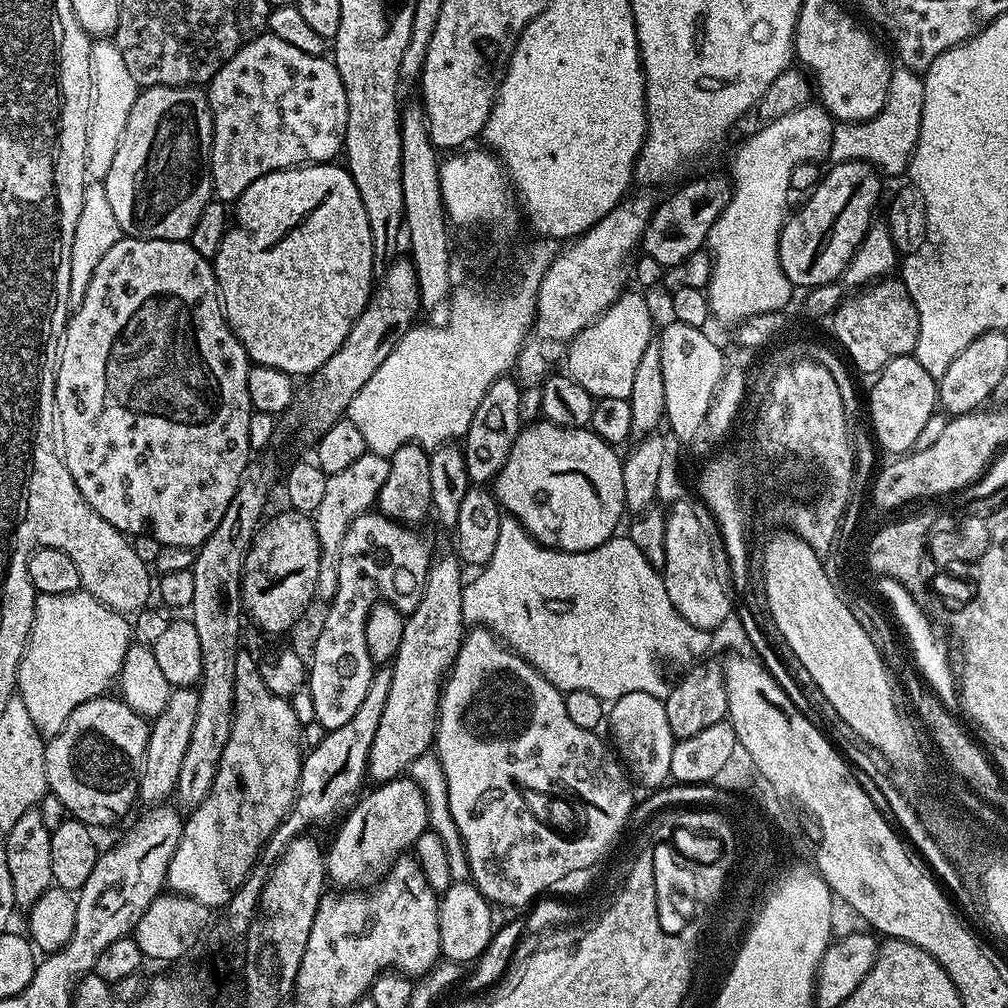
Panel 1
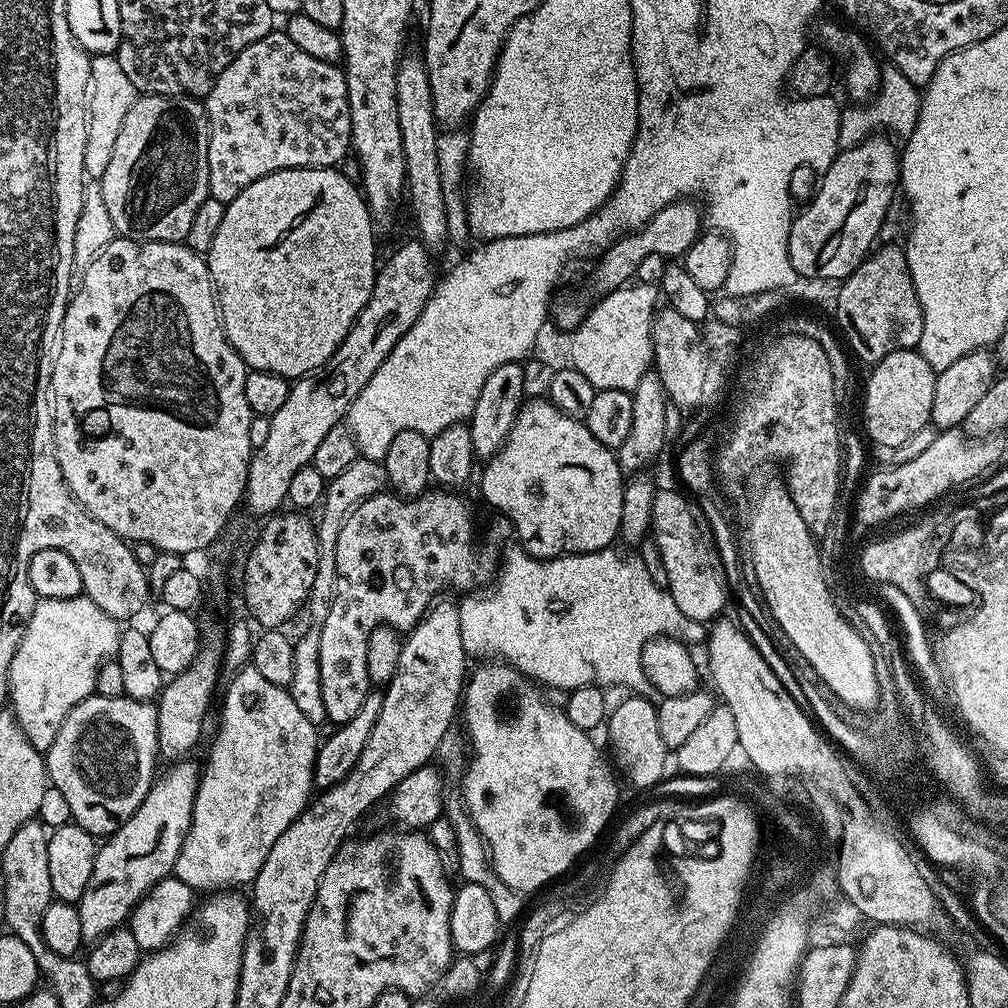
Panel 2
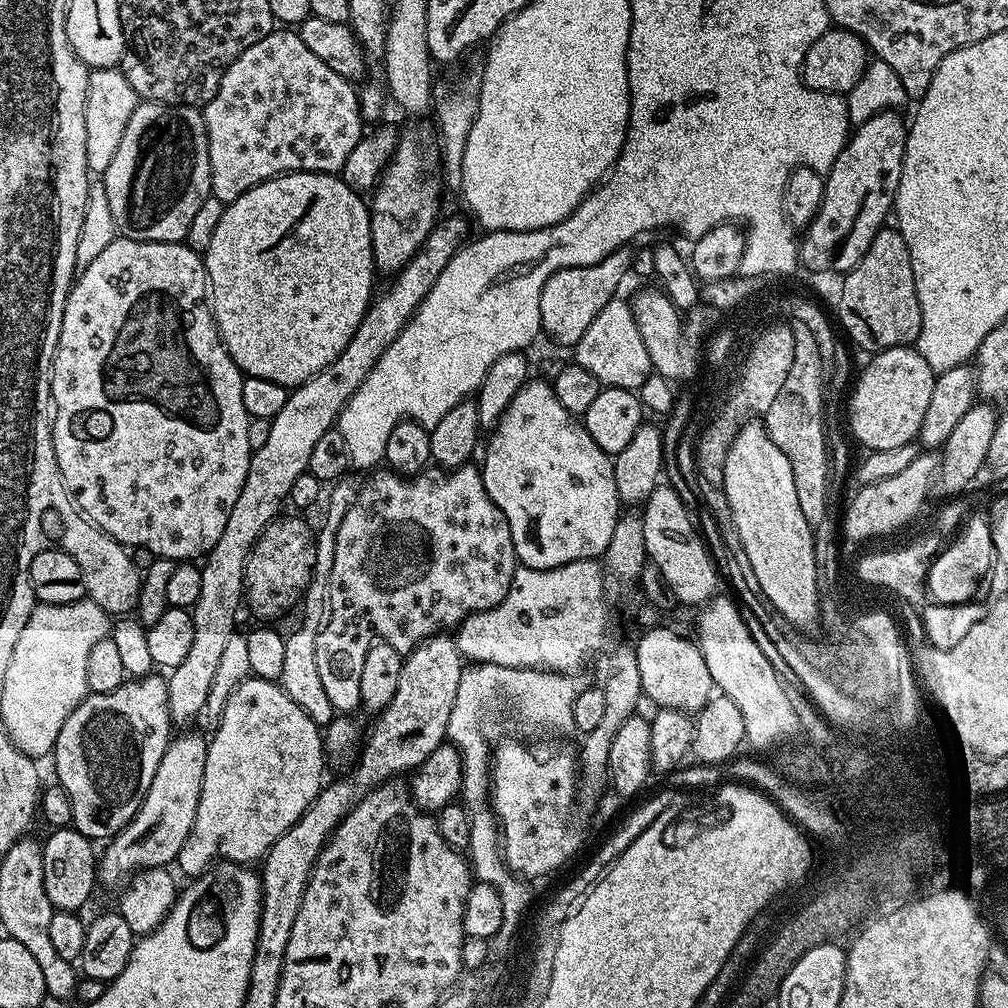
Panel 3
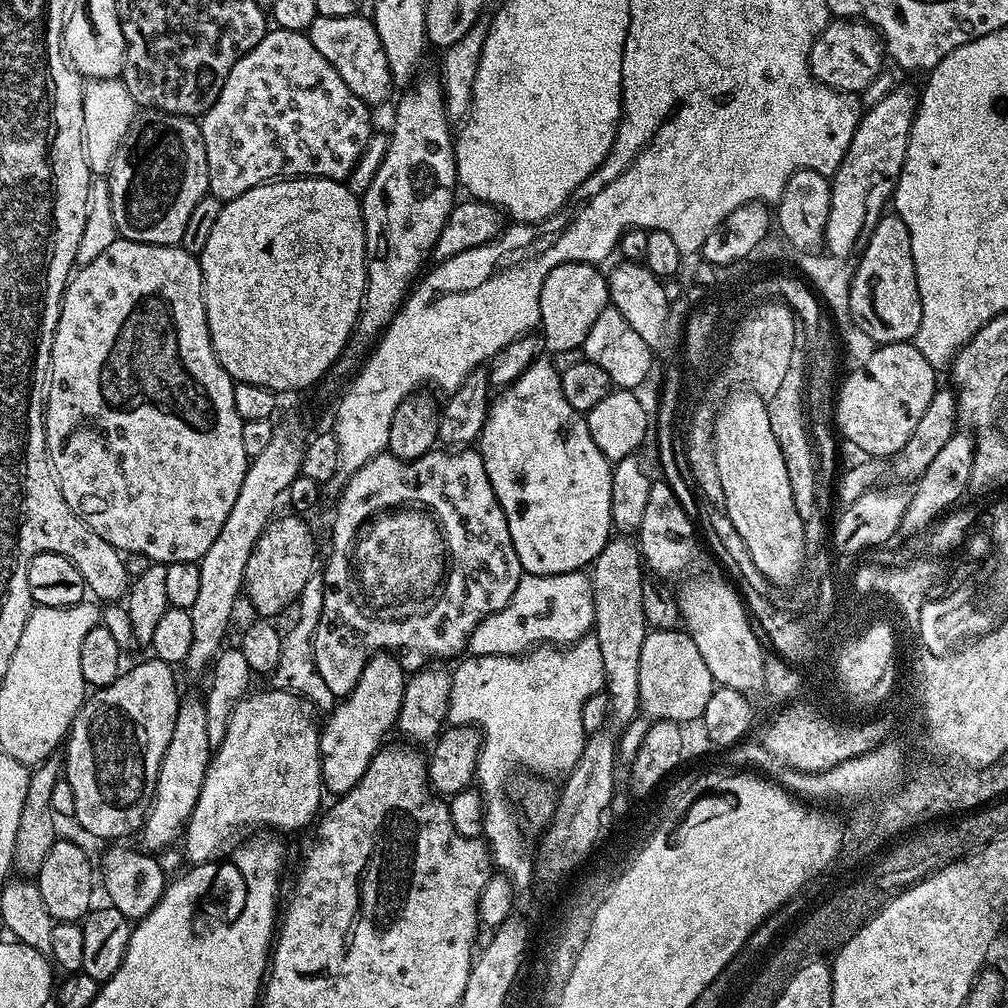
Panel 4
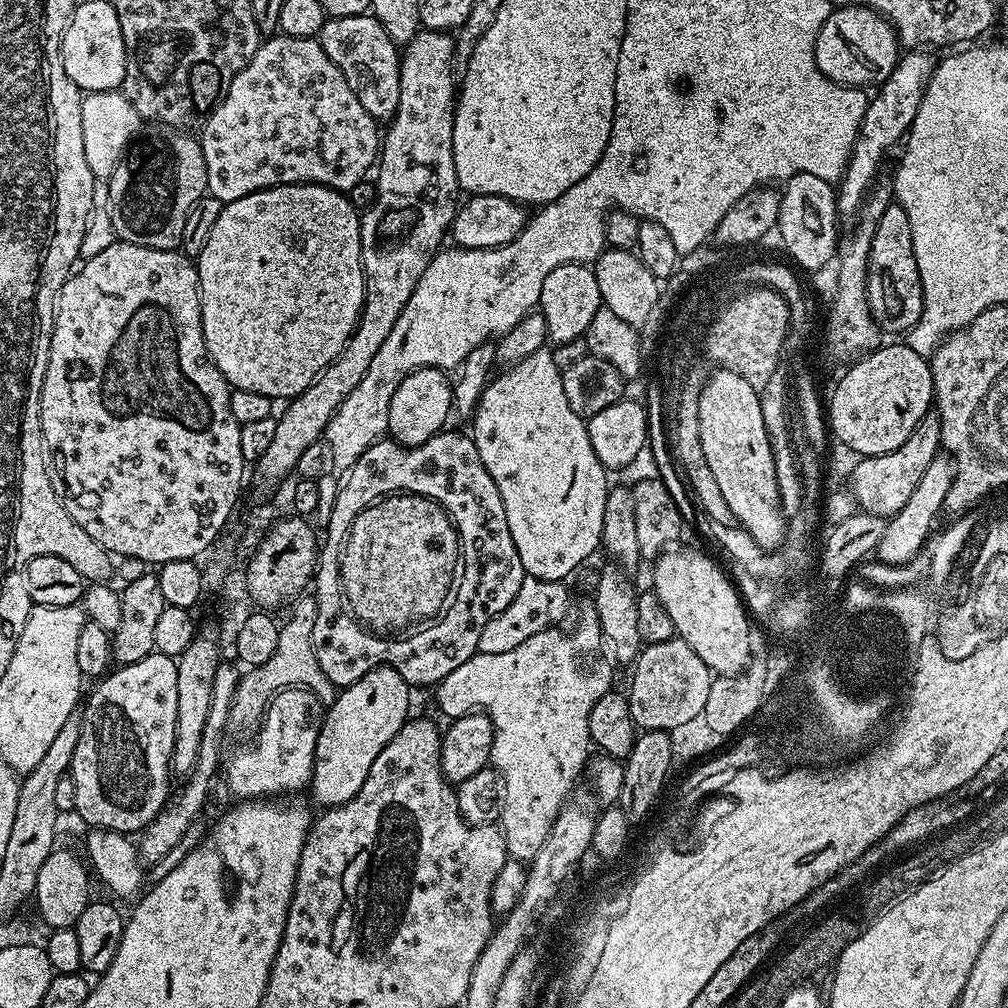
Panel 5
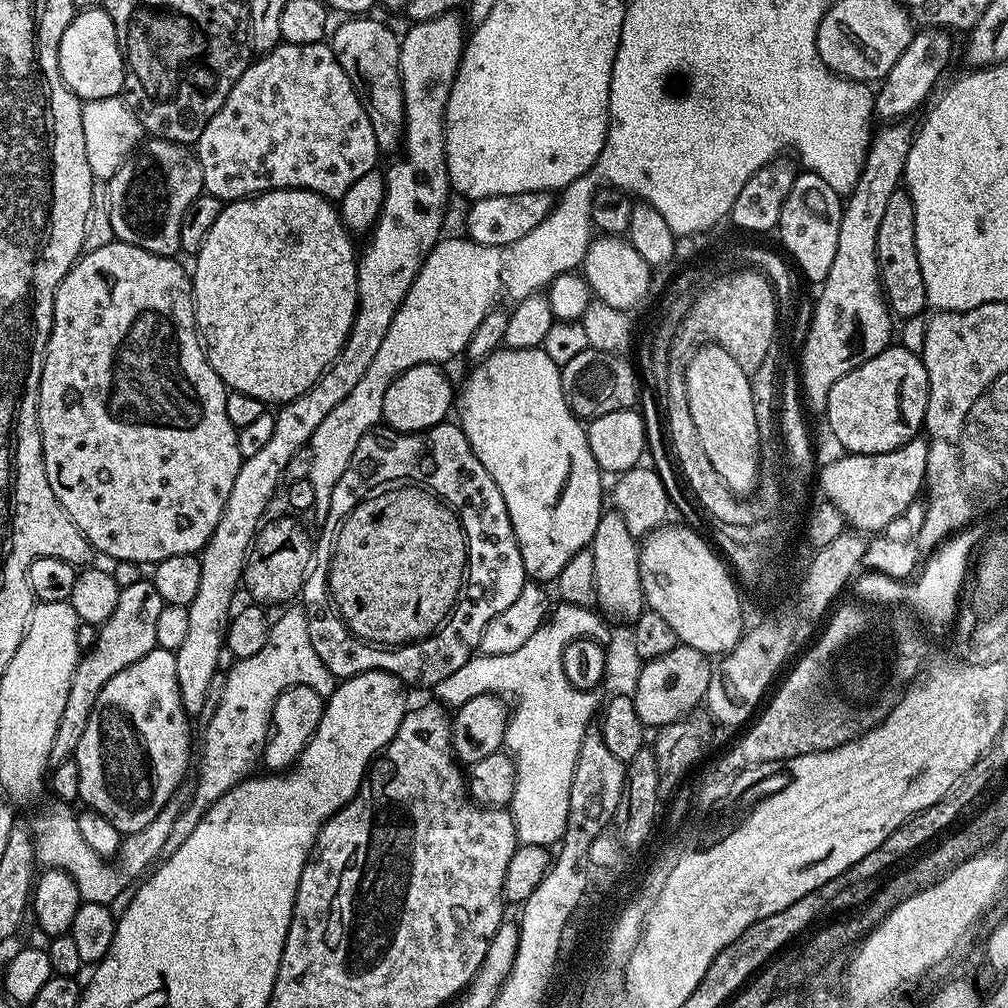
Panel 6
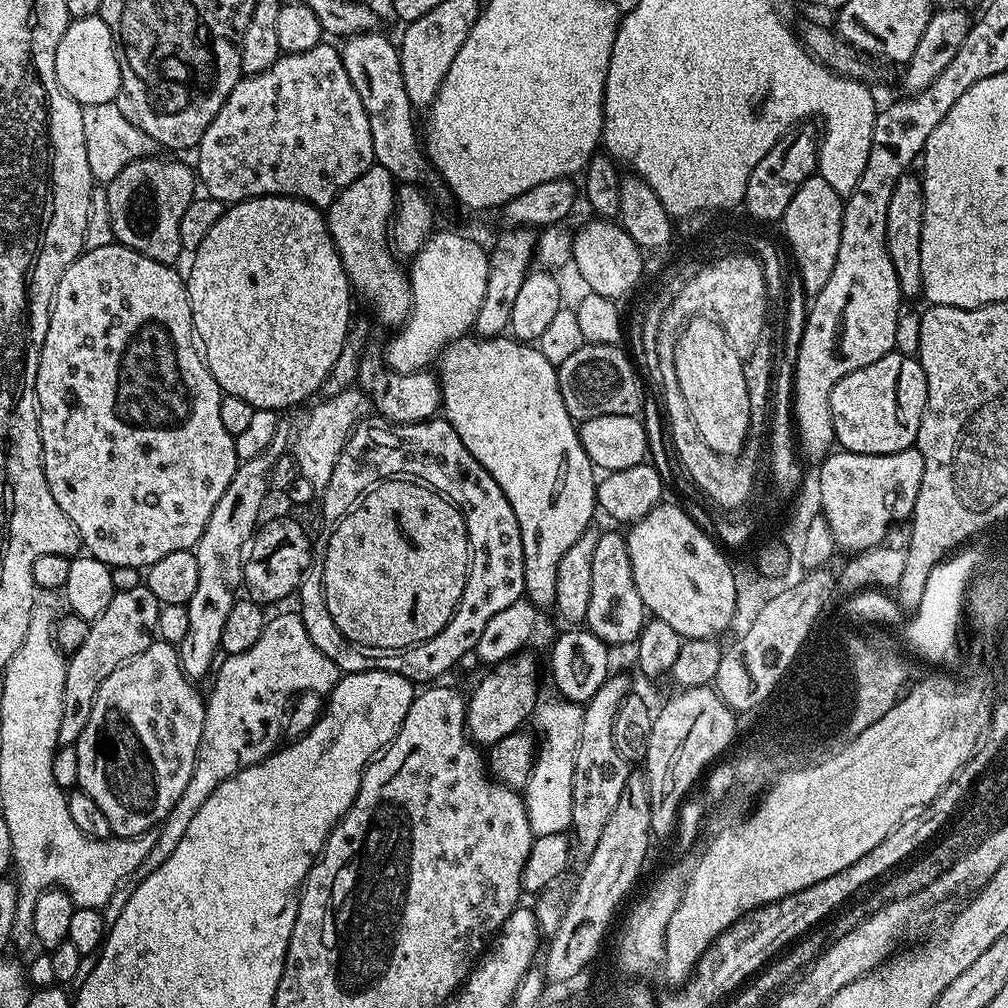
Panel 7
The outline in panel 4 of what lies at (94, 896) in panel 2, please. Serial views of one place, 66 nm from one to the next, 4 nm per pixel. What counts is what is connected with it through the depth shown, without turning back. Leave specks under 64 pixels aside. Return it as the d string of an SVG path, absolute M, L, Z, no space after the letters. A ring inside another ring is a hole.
M185 695L180 701L180 709L174 722L174 734L170 734L170 746L166 746L166 754L162 754L162 766L158 770L152 807L148 809L144 827L138 833L138 839L145 844L143 847L149 853L159 853L173 845L175 838L177 841L194 806L197 805L198 794L202 790L202 782L206 778L213 751L206 731L204 701L199 695Z

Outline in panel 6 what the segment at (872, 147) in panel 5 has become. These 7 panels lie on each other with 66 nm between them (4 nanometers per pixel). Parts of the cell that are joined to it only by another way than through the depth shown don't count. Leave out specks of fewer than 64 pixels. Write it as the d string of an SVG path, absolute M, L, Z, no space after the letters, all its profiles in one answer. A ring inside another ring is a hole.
M931 26L921 27L913 35L910 46L902 50L902 58L898 58L898 62L894 62L894 66L890 66L884 75L879 85L880 92L878 88L875 93L874 112L879 119L881 116L884 122L900 122L908 118L911 112L918 111L920 107L923 109L929 103L930 97L937 91L936 83L940 75L947 70L952 60L952 36L951 31Z

